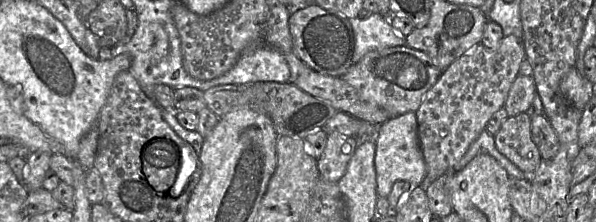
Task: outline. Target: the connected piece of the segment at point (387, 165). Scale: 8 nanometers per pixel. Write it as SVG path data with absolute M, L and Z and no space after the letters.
M415 112L390 117L380 124L377 128L375 144L376 192L379 197L387 197L393 184L398 180L407 181L412 186L422 184L426 174L426 165L419 144Z

